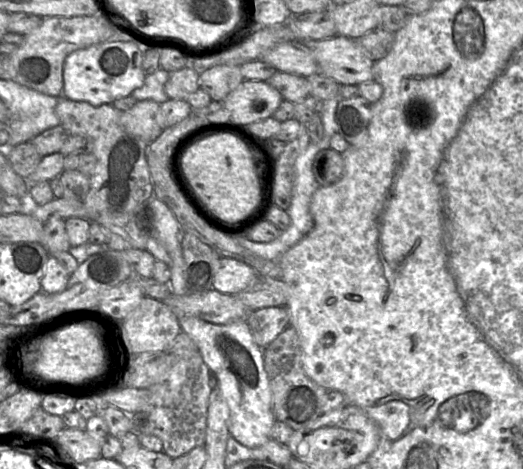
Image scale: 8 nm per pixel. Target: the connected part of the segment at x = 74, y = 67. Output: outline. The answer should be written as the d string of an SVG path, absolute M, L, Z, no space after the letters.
M106 41L79 49L67 56L63 65L62 96L93 106L112 104L131 96L145 81L143 47L134 41Z

